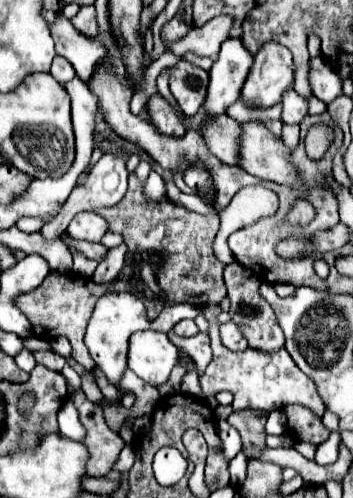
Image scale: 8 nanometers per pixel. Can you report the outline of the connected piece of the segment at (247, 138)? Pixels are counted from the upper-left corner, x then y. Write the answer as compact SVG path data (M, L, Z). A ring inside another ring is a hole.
M262 121L242 123L238 167L258 179L296 187L296 183L300 181L296 179L296 169L288 159L290 151L286 149L286 145L276 139Z

